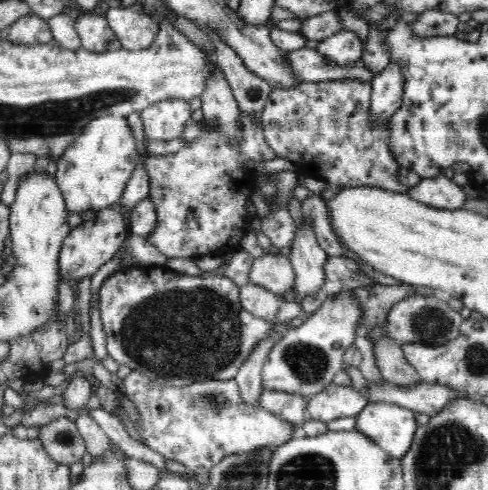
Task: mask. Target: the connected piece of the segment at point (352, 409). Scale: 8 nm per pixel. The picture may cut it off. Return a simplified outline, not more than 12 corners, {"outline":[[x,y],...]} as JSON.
{"outline":[[351,386],[307,398],[308,419],[357,415],[368,403]]}

